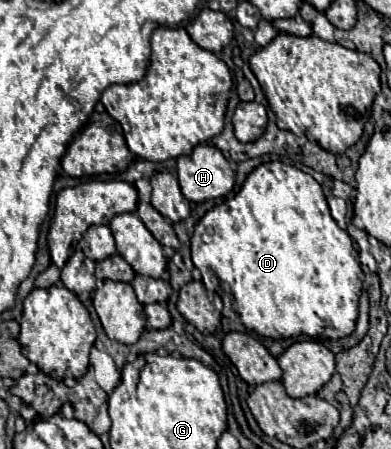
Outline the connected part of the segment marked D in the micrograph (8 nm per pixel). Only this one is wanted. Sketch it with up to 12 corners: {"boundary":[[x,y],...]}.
{"boundary":[[260,164],[192,262],[260,336],[338,340],[362,272],[322,186]]}

